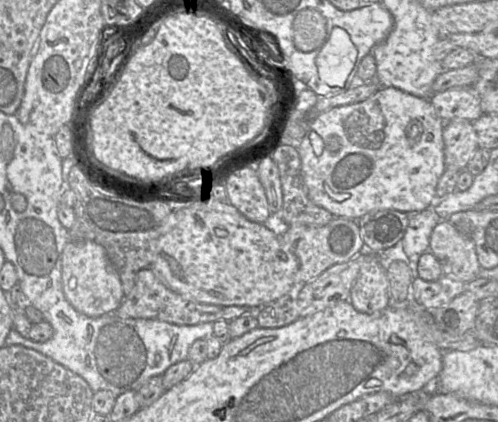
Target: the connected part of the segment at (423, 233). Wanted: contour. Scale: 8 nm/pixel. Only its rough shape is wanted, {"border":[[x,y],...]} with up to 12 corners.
{"border":[[433,207],[409,220],[401,240],[412,280],[441,217]]}

